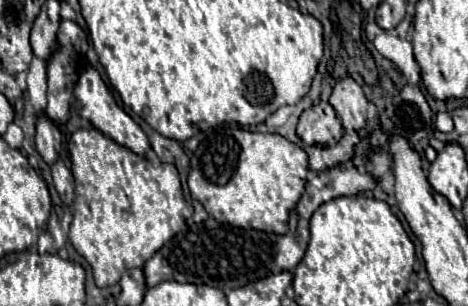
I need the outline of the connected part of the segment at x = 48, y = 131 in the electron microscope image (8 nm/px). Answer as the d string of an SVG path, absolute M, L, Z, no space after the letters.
M42 116L36 126L36 150L40 152L48 166L52 166L58 160L60 146L62 146L60 128L54 126L46 116Z

